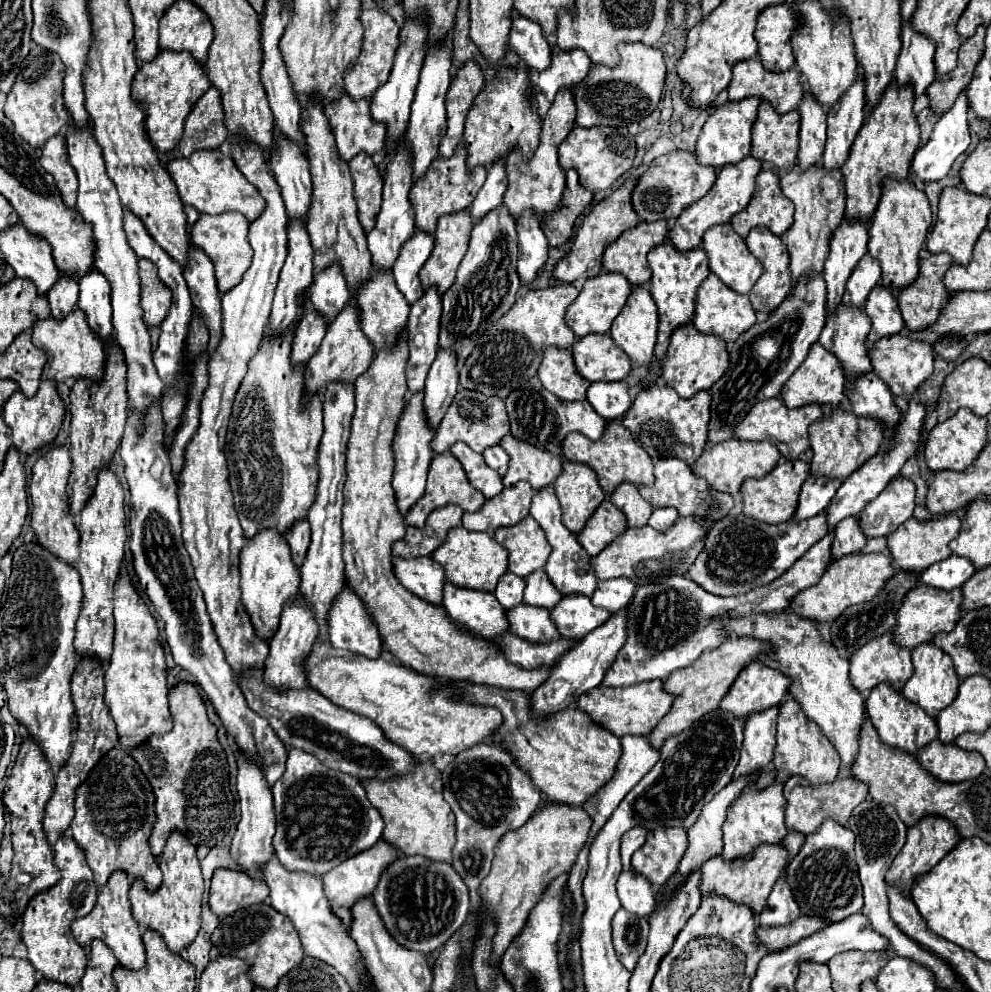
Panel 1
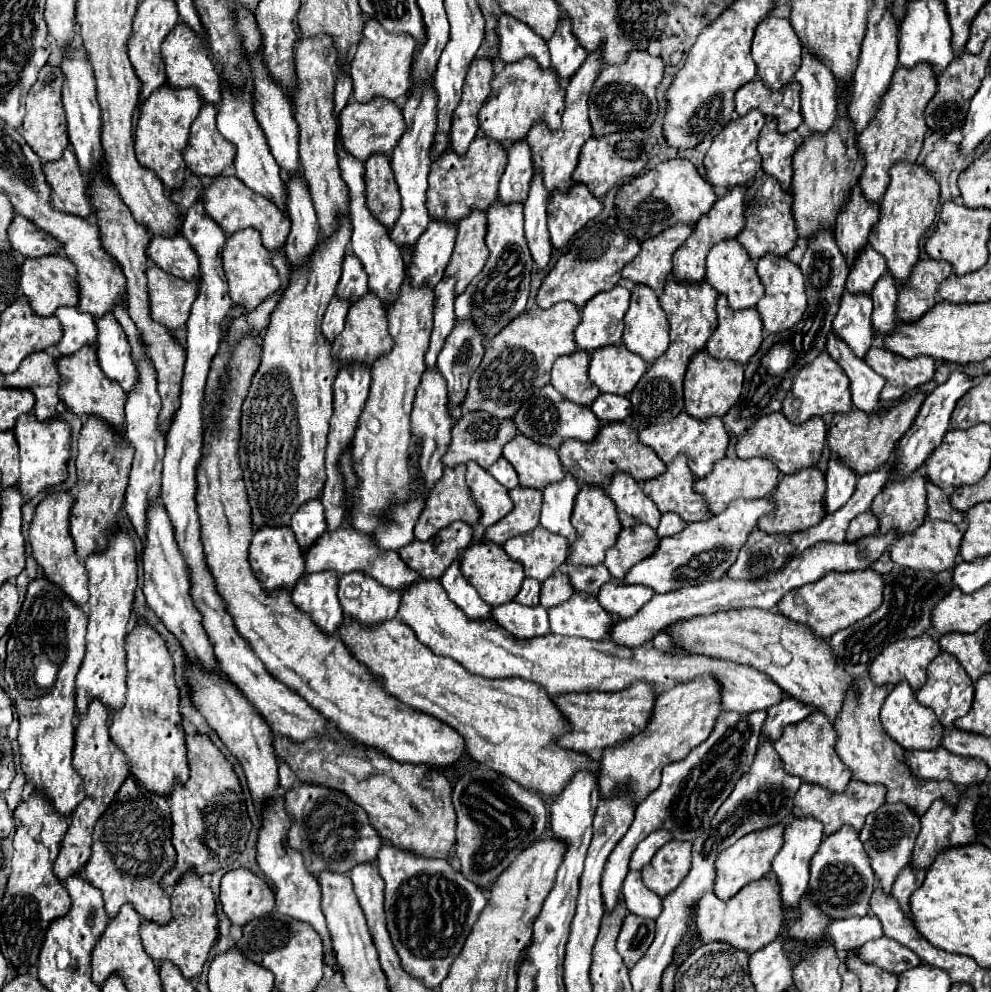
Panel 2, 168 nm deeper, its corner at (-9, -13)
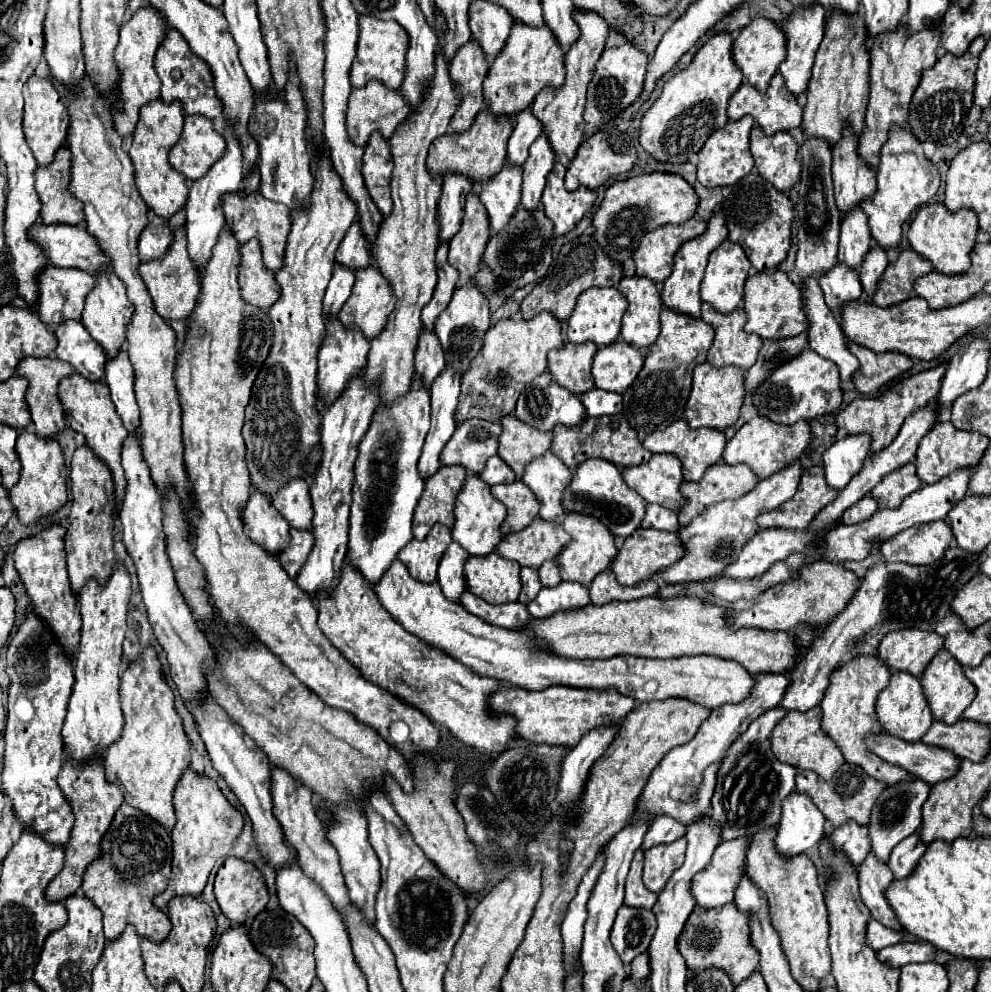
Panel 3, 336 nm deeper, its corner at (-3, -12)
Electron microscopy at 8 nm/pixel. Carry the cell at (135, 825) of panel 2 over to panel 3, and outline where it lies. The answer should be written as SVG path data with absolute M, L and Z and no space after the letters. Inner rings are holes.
M125 801L117 809L113 823L101 839L101 853L89 863L81 891L103 913L105 937L119 937L123 925L133 923L141 937L161 943L171 931L167 913L153 905L153 897L169 883L171 873L171 839L167 829L143 811L129 807Z

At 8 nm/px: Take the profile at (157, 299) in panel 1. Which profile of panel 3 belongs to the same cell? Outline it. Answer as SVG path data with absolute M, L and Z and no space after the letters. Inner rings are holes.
M181 229L175 233L177 233L177 245L173 245L173 249L169 249L169 253L161 257L161 261L149 261L149 263L139 265L139 275L149 289L155 311L165 321L187 319L193 313L193 307L201 289L201 283L199 283L201 277L193 273L193 265L189 265L189 255L185 253L185 237L181 237Z

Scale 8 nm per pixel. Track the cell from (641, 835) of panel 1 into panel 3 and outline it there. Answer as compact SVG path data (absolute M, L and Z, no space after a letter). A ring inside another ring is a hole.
M665 815L653 819L651 823L653 825L649 825L645 839L643 839L643 845L641 845L643 851L647 851L655 845L661 845L661 843L673 843L675 839L679 839L687 833L687 829L679 821L673 821L671 817L665 817Z

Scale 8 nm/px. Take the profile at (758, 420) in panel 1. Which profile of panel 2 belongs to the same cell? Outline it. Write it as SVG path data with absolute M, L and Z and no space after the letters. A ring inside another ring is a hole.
M781 412L769 414L759 418L751 428L745 430L745 434L741 436L741 440L735 446L735 454L737 458L767 458L771 460L783 474L795 474L803 468L811 468L817 466L819 458L821 458L821 450L825 446L825 436L827 436L827 426L823 422L823 418L811 418L805 424L791 424L787 422L787 418Z

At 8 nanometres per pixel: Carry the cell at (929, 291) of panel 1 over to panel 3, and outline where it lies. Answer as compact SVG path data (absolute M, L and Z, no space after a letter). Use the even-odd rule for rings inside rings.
M901 251L899 259L889 265L885 271L885 277L881 285L877 287L877 293L873 297L873 303L879 307L893 307L897 303L907 301L915 295L915 281L927 273L931 273L933 263L925 257L921 257L915 251Z

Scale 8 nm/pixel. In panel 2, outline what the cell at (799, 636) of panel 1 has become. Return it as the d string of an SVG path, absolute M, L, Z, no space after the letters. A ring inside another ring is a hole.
M755 608L727 610L681 620L671 624L667 632L675 642L675 648L681 648L689 654L705 654L711 658L753 666L755 670L767 674L789 696L799 698L805 704L813 704L817 710L827 714L831 722L837 718L843 698L853 682L851 676L847 676L837 666L835 656L823 638L817 638L807 626L789 622L785 616L775 612Z

